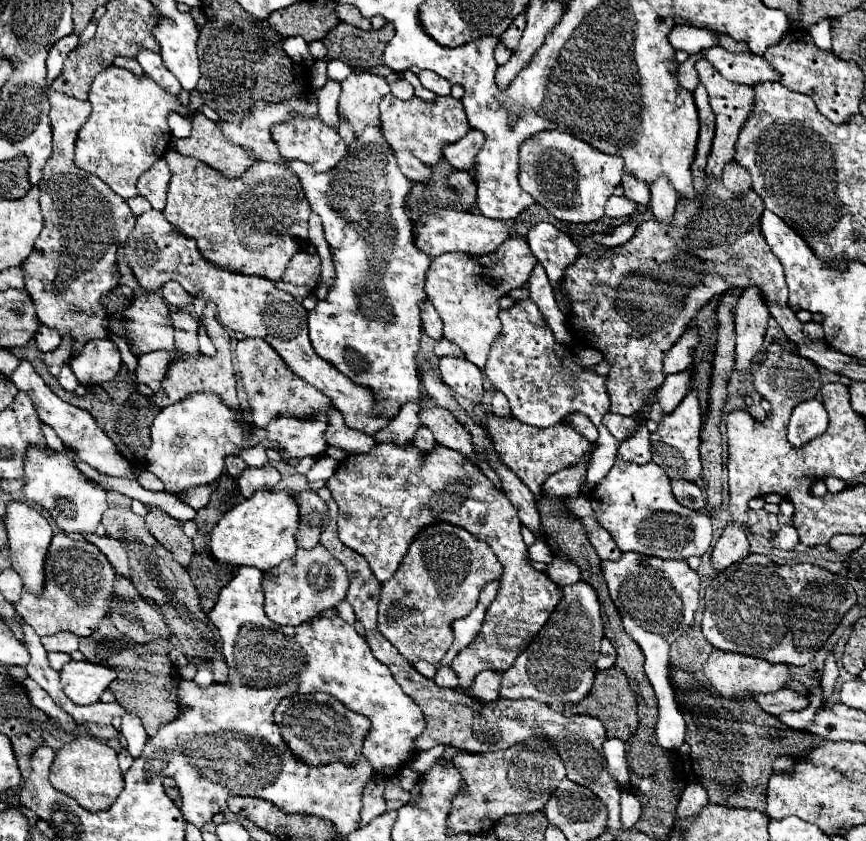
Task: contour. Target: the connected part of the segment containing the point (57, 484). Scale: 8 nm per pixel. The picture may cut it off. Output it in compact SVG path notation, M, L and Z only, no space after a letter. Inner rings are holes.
M31 447L25 455L25 487L23 495L29 501L39 503L55 523L67 533L95 533L101 523L101 489L93 487L87 477L73 465L69 449L65 453L53 451L45 455L39 447Z

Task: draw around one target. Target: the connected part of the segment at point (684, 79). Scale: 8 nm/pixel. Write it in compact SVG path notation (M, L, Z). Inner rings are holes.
M691 55L685 63L679 65L679 83L689 91L693 91L699 83L699 75L695 71L695 61L697 59L699 59L699 55Z

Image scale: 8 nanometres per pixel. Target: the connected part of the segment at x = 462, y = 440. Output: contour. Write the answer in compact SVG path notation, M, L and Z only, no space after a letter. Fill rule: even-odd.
M425 407L419 413L421 425L429 427L437 439L437 443L459 451L465 457L471 457L475 453L473 441L469 431L457 421L457 417L451 411L445 411L441 407Z

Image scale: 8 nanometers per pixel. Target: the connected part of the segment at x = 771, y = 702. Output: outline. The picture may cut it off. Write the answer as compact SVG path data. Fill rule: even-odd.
M781 689L769 695L755 695L753 699L765 713L773 717L779 717L783 711L800 711L809 705L807 695L799 694L793 689Z

